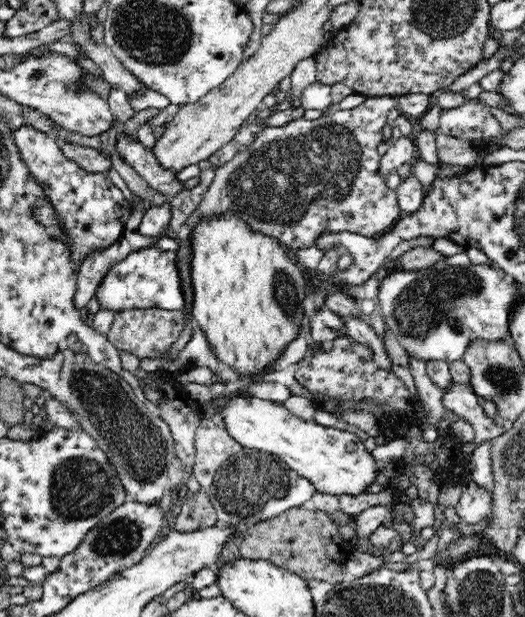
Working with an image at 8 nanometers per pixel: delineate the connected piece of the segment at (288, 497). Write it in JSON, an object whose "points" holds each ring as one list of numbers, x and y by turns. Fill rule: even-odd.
{"points":[[235,444,233,451,234,454,230,457,230,460,218,471,218,474,215,474,215,482,207,490,209,501,215,509,221,525,239,524,242,527,249,527,257,524,257,522,275,518,295,506,301,506,307,500,311,500,311,497,315,494,316,488,309,479,295,473,295,470,291,470,275,455,257,449,245,448,241,444]]}

